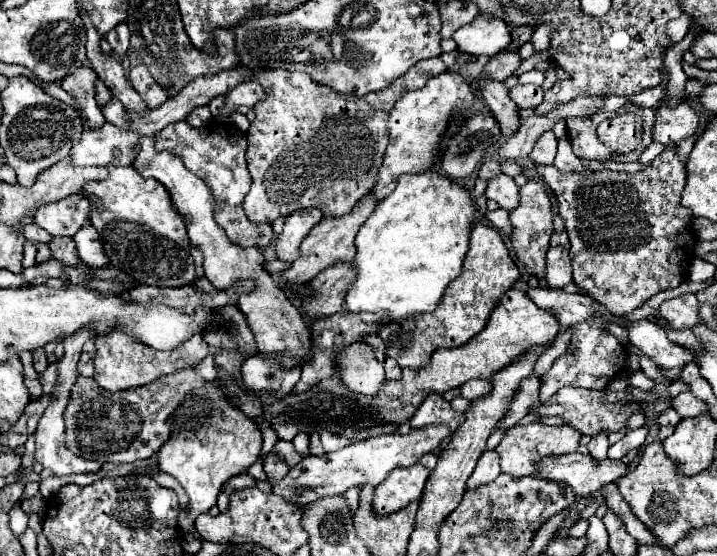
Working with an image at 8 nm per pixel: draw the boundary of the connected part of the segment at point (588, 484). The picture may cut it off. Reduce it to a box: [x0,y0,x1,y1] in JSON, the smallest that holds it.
[534,453,630,495]

